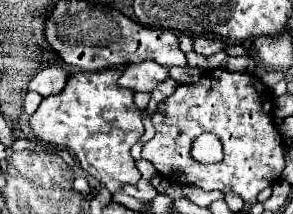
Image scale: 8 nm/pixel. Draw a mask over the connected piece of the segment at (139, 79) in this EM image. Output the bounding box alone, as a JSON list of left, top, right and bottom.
[119,61,167,93]

